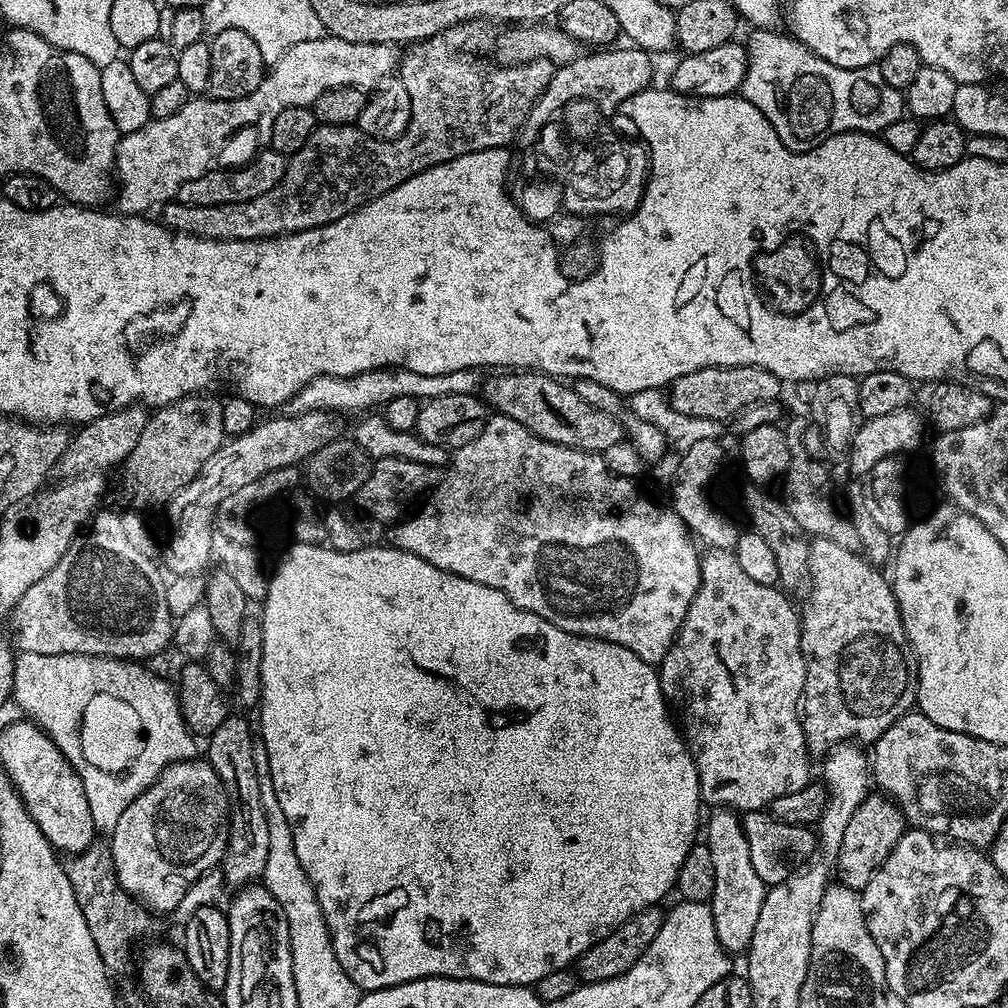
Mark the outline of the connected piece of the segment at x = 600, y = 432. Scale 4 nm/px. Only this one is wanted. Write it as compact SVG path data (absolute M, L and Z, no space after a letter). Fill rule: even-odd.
M508 370L503 374L489 376L492 377L482 384L482 396L489 409L501 416L514 418L514 422L522 422L526 430L530 430L546 442L577 448L583 452L603 454L609 446L621 443L625 439L619 419L602 410L594 410L594 406L582 402L575 387L568 385L567 388L564 385L567 383L563 379L531 370Z

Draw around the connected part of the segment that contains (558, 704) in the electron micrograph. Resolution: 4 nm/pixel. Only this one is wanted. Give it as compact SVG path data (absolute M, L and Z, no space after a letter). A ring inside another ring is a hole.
M293 543L291 547L292 549L281 558L276 573L271 573L268 593L262 602L264 613L258 617L262 634L258 740L266 746L266 758L270 758L270 782L274 782L278 806L282 806L286 822L290 822L298 862L302 862L302 870L306 870L316 891L318 906L322 906L322 914L332 936L334 954L338 954L342 970L346 970L348 977L361 990L377 992L380 988L393 988L395 984L425 980L427 976L451 976L453 980L481 980L487 984L534 986L548 974L575 965L579 956L590 950L590 946L602 942L602 938L618 930L618 926L625 924L631 916L637 916L642 910L659 905L660 899L668 891L671 893L675 889L678 870L682 870L686 854L698 840L696 823L700 820L702 801L694 758L677 721L670 715L670 705L662 694L660 673L653 665L642 662L642 658L638 658L634 650L626 650L626 646L618 646L605 640L594 640L590 636L576 636L572 632L562 630L546 622L546 618L514 606L514 602L510 602L510 598L506 598L506 594L502 594L498 589L482 586L482 582L470 582L470 578L455 576L452 572L438 570L438 566L430 566L430 562L409 552L403 552L395 546L365 546L353 552L336 552L333 548L320 544Z

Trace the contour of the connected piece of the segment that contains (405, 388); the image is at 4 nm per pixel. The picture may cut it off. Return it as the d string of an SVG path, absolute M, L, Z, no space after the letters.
M375 368L372 372L362 372L357 376L315 376L310 383L306 385L306 387L301 390L299 394L296 395L296 399L294 401L295 407L300 410L323 410L326 412L330 412L333 414L341 414L340 412L356 412L355 414L361 413L363 410L372 410L375 406L383 406L386 402L390 402L390 398L402 398L403 396L412 396L414 399L419 400L421 402L425 400L429 400L430 398L438 398L442 394L466 394L467 392L475 393L478 388L478 380L476 384L476 376L477 373L473 371L471 368L467 368L466 370L454 370L454 374L442 374L439 376L438 374L414 374L410 370L406 370L405 368Z

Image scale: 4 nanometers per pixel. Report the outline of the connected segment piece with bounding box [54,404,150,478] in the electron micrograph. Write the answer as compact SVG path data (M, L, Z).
M131 404L129 408L118 408L115 412L106 413L102 418L94 418L94 422L77 427L76 436L74 432L66 450L54 465L55 475L58 474L57 477L60 478L71 478L91 472L104 474L107 473L107 468L115 469L123 465L130 450L134 450L142 430L146 430L149 415L149 409L139 404Z

